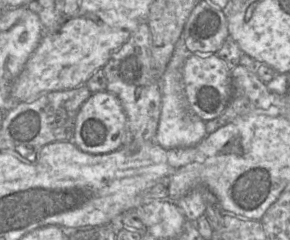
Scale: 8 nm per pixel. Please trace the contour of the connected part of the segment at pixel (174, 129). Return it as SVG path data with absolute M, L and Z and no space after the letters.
M180 36L164 74L160 78L161 114L153 141L164 149L191 147L198 144L207 135L205 121L191 111L184 91L182 71L186 59L191 54L193 53L187 49L184 38Z

